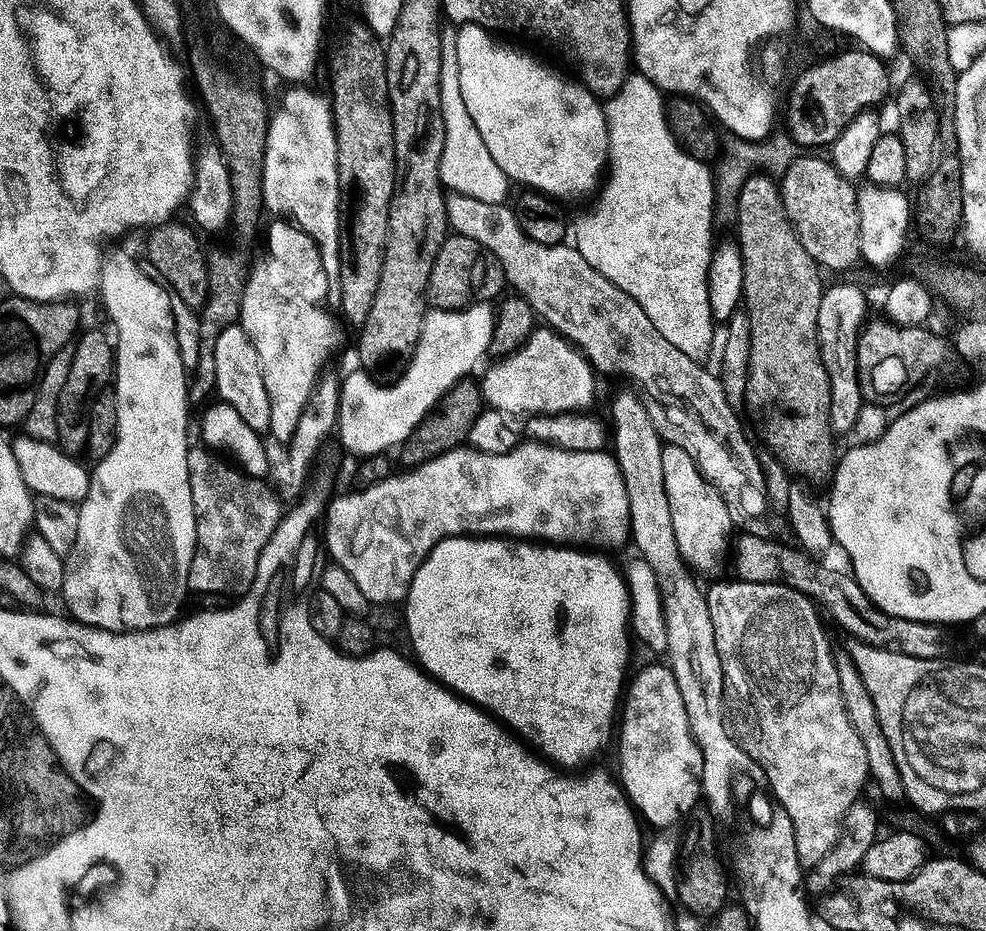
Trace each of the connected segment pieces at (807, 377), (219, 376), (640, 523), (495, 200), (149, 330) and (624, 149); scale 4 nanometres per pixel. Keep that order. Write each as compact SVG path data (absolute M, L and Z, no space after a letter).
M756 174L745 179L740 198L739 232L738 247L740 257L744 259L742 302L746 307L752 335L746 408L752 411L754 419L760 420L764 440L768 443L767 451L777 456L793 477L813 485L823 480L831 481L838 463L838 437L832 431L830 422L832 379L822 358L818 338L818 314L822 311L822 298L826 291L826 283L820 277L822 269L814 262L814 258L810 258L806 246L802 246L800 236L784 213L780 184L770 175Z
M237 326L223 331L214 350L214 366L219 399L238 414L242 414L242 422L246 422L250 430L267 433L270 429L270 394L266 394L266 382L258 350L252 339L244 333L243 327Z
M622 392L612 404L612 444L614 455L619 462L624 481L627 484L628 501L631 502L630 532L634 534L634 540L644 560L660 576L668 578L676 575L684 568L680 559L680 551L677 546L677 536L673 530L673 516L670 510L669 496L666 494L666 478L663 469L664 440L656 429L655 419L647 403L635 392Z
M448 26L441 31L442 36L442 112L446 146L443 147L440 176L445 189L451 193L472 197L488 205L505 204L509 199L508 190L512 188L508 176L494 161L482 139L474 120L462 97L461 71L458 65L458 30Z
M118 250L113 255L107 255L100 271L99 295L104 295L104 308L112 315L120 337L115 337L116 371L114 373L114 389L118 402L117 428L114 433L114 443L103 454L104 461L95 469L91 469L89 493L79 505L80 521L76 531L76 547L70 560L70 567L64 573L64 590L62 599L68 603L71 619L87 628L101 628L104 632L152 632L156 628L165 628L167 624L175 624L181 619L180 607L184 599L190 595L188 576L191 574L192 563L196 558L196 511L194 510L194 494L190 490L190 470L188 469L188 408L190 409L190 372L185 368L178 338L176 336L175 318L172 316L171 304L173 297L169 289L159 279L152 279L144 274L142 265L133 256Z
M629 75L624 89L607 101L606 115L610 171L602 188L604 197L589 216L581 218L580 232L584 236L574 240L574 247L580 251L582 258L586 258L586 262L590 262L590 266L594 266L594 270L598 270L598 274L630 294L630 298L634 298L634 302L650 314L650 322L658 326L662 338L667 338L670 346L678 346L686 358L707 361L717 327L708 289L714 255L712 236L717 177L709 165L695 160L672 133L668 125L665 93L654 86L650 78Z

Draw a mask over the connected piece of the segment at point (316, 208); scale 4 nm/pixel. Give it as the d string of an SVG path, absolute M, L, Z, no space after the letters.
M292 86L288 90L280 113L271 117L268 126L268 145L264 155L264 207L268 212L272 211L276 218L287 218L300 231L305 232L319 248L328 277L336 278L340 274L342 247L342 185L334 104L327 95L319 96L311 92L308 86Z

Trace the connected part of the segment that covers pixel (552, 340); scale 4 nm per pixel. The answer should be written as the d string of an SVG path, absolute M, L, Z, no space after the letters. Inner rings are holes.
M537 330L533 332L532 336L517 350L517 352L513 352L510 356L497 359L495 362L497 364L485 374L484 381L479 381L478 387L484 397L485 405L494 411L503 412L508 418L514 418L514 416L524 416L523 418L564 416L568 413L583 413L585 410L588 410L588 407L592 404L592 376L594 377L594 369L573 345L555 330Z

